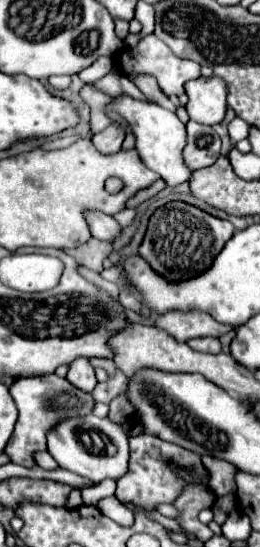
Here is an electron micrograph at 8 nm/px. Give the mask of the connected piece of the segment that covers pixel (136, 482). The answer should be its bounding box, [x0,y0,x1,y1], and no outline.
[115,435,209,511]

